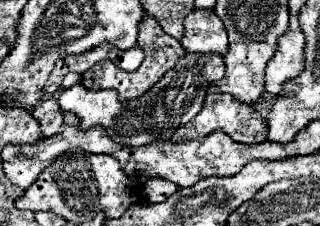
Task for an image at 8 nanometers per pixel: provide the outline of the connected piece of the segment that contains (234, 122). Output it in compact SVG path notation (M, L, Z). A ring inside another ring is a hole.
M207 94L205 104L203 104L203 110L189 124L181 126L173 134L173 142L203 138L203 136L211 134L213 130L223 130L235 142L243 142L243 144L263 142L267 138L267 124L263 122L261 114L253 106L247 106L247 104L241 104L239 100L233 100L233 96L229 96L229 94Z

